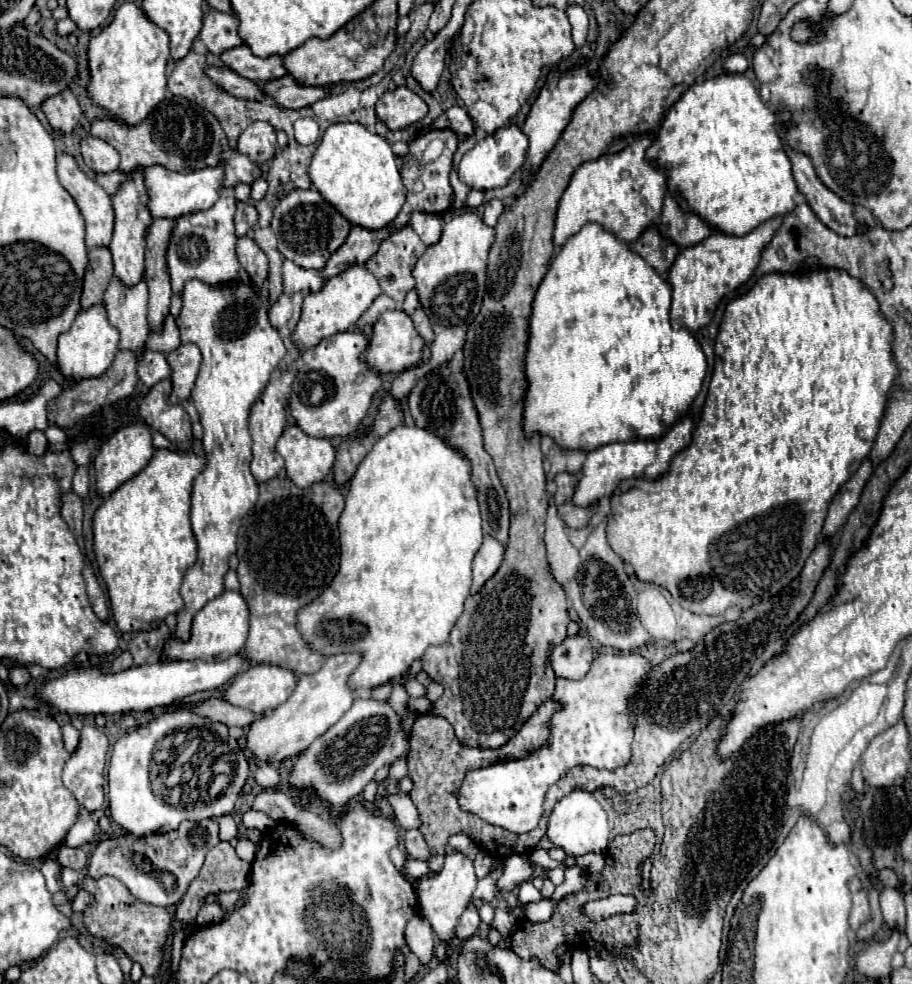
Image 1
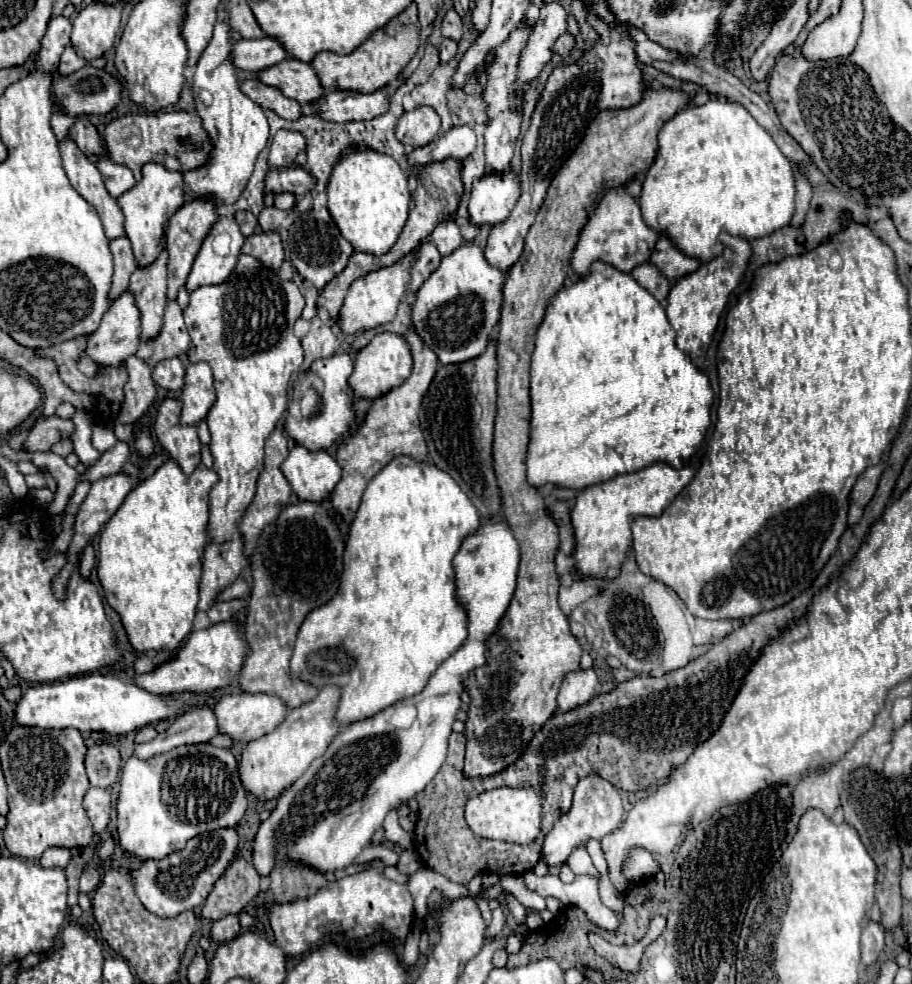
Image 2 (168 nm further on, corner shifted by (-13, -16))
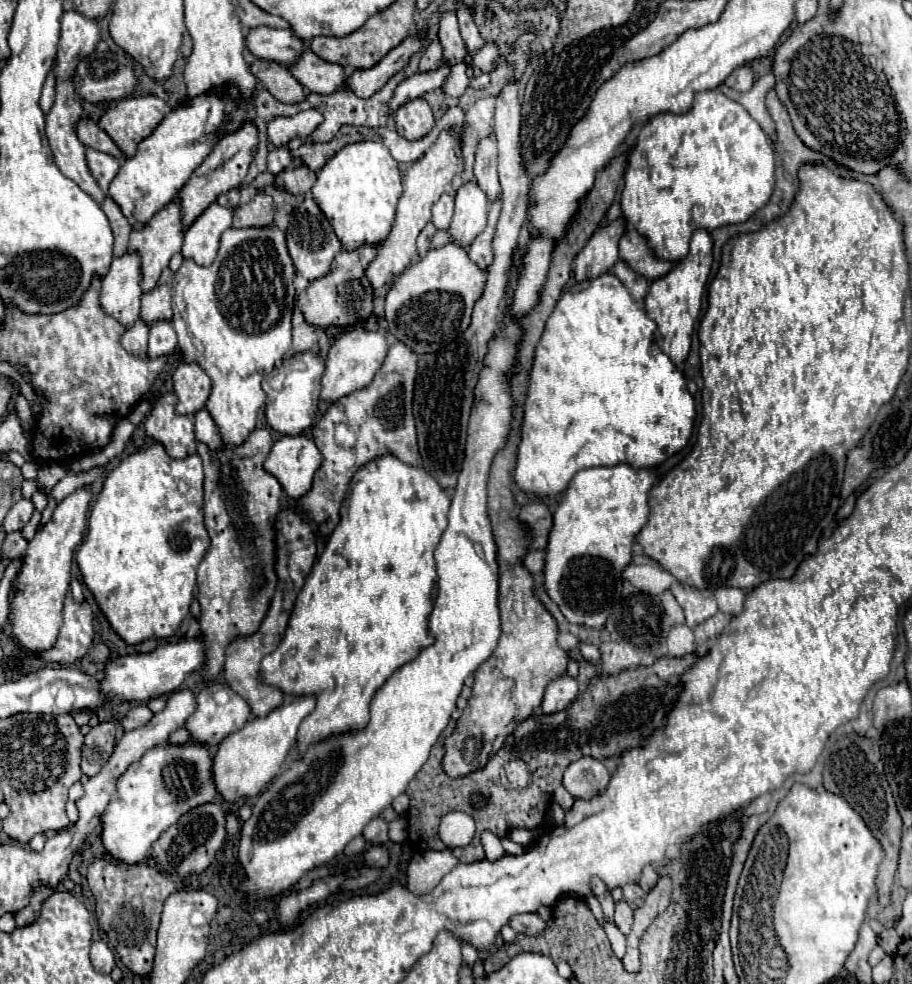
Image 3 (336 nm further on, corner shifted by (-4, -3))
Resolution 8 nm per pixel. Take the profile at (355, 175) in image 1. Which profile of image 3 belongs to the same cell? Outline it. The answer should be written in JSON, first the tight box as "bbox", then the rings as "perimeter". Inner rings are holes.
{"bbox":[311,141,401,249],"perimeter":[[[359,141],[337,151],[317,173],[311,189],[315,203],[329,219],[343,249],[379,245],[391,231],[401,197],[401,171],[389,149],[379,141]]]}

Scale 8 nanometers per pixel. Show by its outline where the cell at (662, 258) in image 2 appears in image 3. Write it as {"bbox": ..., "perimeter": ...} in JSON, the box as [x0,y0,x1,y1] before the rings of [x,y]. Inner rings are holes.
{"bbox":[619,227,673,281],"perimeter":[[[631,227],[621,237],[619,259],[625,261],[627,267],[633,267],[633,271],[637,271],[639,275],[643,275],[649,281],[659,279],[661,275],[665,275],[673,267],[671,263],[659,261],[653,255],[653,251],[647,247],[645,239],[635,229],[631,229]]]}

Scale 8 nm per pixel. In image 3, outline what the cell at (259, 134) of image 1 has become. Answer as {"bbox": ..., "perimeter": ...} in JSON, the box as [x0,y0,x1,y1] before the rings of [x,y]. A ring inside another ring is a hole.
{"bbox":[267,109,323,147],"perimeter":[[[307,109],[293,117],[275,117],[269,121],[267,137],[271,145],[281,147],[295,137],[307,139],[321,123],[323,123],[323,115],[317,109]]]}

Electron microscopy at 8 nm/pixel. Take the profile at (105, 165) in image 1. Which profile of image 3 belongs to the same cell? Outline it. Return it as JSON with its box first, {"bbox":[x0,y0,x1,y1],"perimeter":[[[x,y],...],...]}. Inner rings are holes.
{"bbox":[87,149,119,191],"perimeter":[[[87,149],[87,165],[89,165],[89,171],[91,175],[95,177],[97,185],[107,191],[109,183],[113,181],[113,177],[117,175],[119,171],[119,161],[103,151],[97,151],[97,149]]]}

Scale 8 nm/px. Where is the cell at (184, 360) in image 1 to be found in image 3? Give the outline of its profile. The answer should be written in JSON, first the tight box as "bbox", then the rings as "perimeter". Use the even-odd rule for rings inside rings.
{"bbox":[173,363,211,417],"perimeter":[[[181,363],[173,373],[173,387],[177,395],[177,413],[191,417],[205,407],[211,393],[211,379],[197,363]]]}

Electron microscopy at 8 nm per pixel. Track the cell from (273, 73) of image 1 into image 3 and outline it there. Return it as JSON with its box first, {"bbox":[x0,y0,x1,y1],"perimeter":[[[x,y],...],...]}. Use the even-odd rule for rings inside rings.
{"bbox":[291,49,347,95],"perimeter":[[[311,49],[299,57],[299,61],[291,67],[291,73],[303,87],[321,95],[331,95],[333,91],[341,89],[347,79],[341,65],[317,57]]]}

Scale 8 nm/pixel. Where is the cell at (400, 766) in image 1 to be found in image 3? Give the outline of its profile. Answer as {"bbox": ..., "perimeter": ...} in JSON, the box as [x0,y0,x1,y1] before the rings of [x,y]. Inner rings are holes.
{"bbox":[363,817,389,845],"perimeter":[[[375,817],[363,831],[363,839],[369,841],[369,843],[377,843],[377,845],[383,845],[389,841],[387,837],[387,823],[381,819],[381,817]]]}

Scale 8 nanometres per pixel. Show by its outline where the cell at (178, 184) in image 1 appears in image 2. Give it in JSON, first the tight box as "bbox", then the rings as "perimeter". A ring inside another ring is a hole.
{"bbox":[184,10,268,208],"perimeter":[[[220,10],[218,22],[214,26],[214,36],[198,60],[192,84],[198,116],[202,118],[202,124],[214,144],[212,160],[202,168],[184,174],[186,200],[194,200],[194,196],[210,196],[210,200],[214,200],[218,208],[224,204],[234,204],[240,198],[242,190],[248,184],[248,178],[252,176],[254,162],[260,150],[268,142],[266,116],[256,102],[252,102],[240,92],[236,80],[236,68],[230,62],[230,50],[232,50],[232,38],[230,38],[228,14]]]}

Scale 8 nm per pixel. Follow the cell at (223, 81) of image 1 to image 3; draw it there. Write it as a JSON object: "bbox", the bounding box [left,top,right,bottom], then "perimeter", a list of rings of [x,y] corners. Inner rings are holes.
{"bbox":[251,59,307,103],"perimeter":[[[257,59],[251,65],[253,75],[265,85],[265,89],[283,103],[299,103],[307,97],[303,85],[291,75],[289,67],[265,59]]]}

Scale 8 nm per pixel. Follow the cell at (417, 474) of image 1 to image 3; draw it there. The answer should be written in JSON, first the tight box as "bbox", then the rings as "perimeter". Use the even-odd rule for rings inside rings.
{"bbox":[261,455,451,759],"perimeter":[[[393,455],[379,457],[353,475],[341,507],[341,521],[297,595],[287,633],[279,647],[261,661],[263,683],[285,691],[285,695],[313,695],[317,699],[315,711],[309,713],[297,733],[295,759],[309,743],[317,743],[325,735],[365,729],[375,691],[393,671],[413,661],[423,645],[433,641],[427,633],[427,617],[437,591],[433,551],[447,527],[449,503],[451,499],[425,469],[409,467]]]}

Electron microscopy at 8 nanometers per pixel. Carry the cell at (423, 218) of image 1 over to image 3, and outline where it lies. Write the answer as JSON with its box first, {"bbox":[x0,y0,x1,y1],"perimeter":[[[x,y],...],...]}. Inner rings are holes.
{"bbox":[433,193,453,229],"perimeter":[[[443,193],[441,199],[433,205],[433,225],[437,229],[447,229],[453,217],[453,195]]]}

